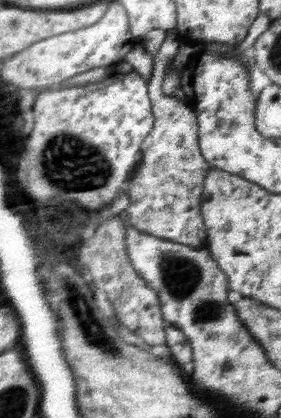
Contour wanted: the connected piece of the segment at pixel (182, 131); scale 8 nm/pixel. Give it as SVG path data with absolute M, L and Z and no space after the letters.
M175 28L167 31L164 42L154 58L154 70L150 80L153 117L155 123L150 131L146 158L135 172L124 191L129 199L127 208L129 224L143 233L185 244L195 249L206 249L209 244L208 229L201 212L201 196L205 180L213 166L205 159L200 147L200 123L197 113L187 102L178 102L172 96L162 94L167 61L179 48Z

